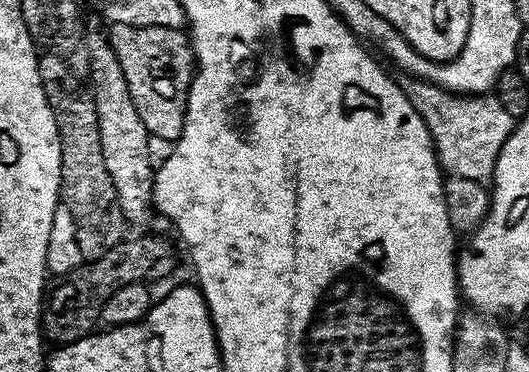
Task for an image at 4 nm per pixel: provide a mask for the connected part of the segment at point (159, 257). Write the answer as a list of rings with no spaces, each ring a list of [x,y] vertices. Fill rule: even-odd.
[[[141,235],[138,239],[128,239],[115,244],[110,251],[103,253],[103,257],[85,261],[80,267],[60,276],[57,284],[54,287],[52,284],[46,290],[41,305],[41,330],[48,342],[50,339],[53,345],[64,345],[79,341],[98,326],[103,305],[107,297],[115,293],[115,289],[145,280],[161,279],[176,269],[177,251],[171,240],[161,235]]]

